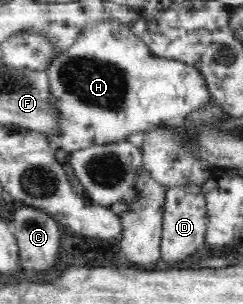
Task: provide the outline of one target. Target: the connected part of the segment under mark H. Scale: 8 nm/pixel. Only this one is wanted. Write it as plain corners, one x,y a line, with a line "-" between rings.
113,18
88,26
69,50
52,60
46,72
60,121
58,131
45,137
54,138
58,150
70,154
183,120
212,98
196,67
155,55
141,38

